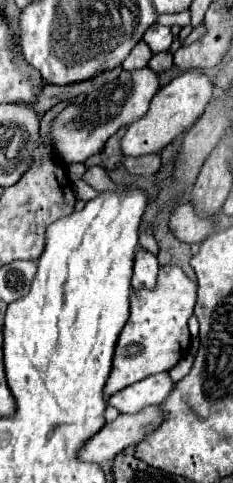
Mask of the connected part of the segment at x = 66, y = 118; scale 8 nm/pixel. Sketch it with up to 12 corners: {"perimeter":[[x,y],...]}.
{"perimeter":[[151,68],[69,104],[49,126],[67,164],[85,162],[159,90]]}

